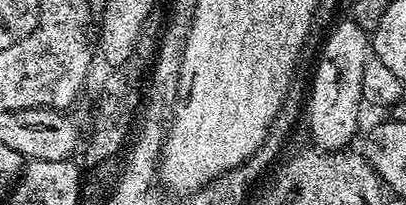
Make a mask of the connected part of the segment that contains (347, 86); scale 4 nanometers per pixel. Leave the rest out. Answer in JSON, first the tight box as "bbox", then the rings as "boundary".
{"bbox":[305,19,369,151],"boundary":[[[344,19],[335,30],[326,34],[321,45],[323,54],[315,69],[315,78],[309,81],[309,100],[305,105],[305,121],[311,128],[311,137],[323,151],[343,151],[359,129],[359,105],[363,101],[361,71],[369,60],[369,33],[356,21]]]}

